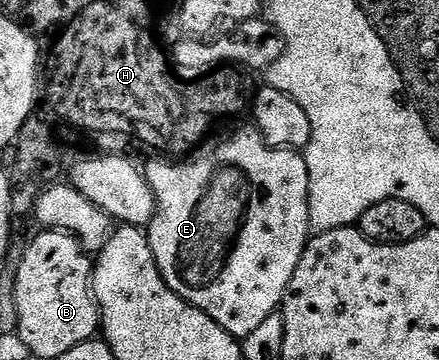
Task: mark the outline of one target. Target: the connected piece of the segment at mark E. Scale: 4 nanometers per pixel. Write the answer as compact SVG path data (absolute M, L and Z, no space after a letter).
M254 126L242 128L239 132L232 133L227 140L220 141L215 148L208 148L195 151L193 155L181 162L171 162L166 158L154 158L151 159L154 161L150 165L145 165L146 180L154 195L154 216L148 225L148 235L152 254L156 258L160 274L168 287L177 296L184 298L204 314L208 314L208 318L215 320L230 336L244 338L248 334L252 334L252 330L261 326L264 323L264 318L275 315L281 309L282 299L288 290L288 282L292 282L292 274L296 274L296 266L300 266L300 258L311 239L308 166L305 155L301 151L289 148L270 148Z

